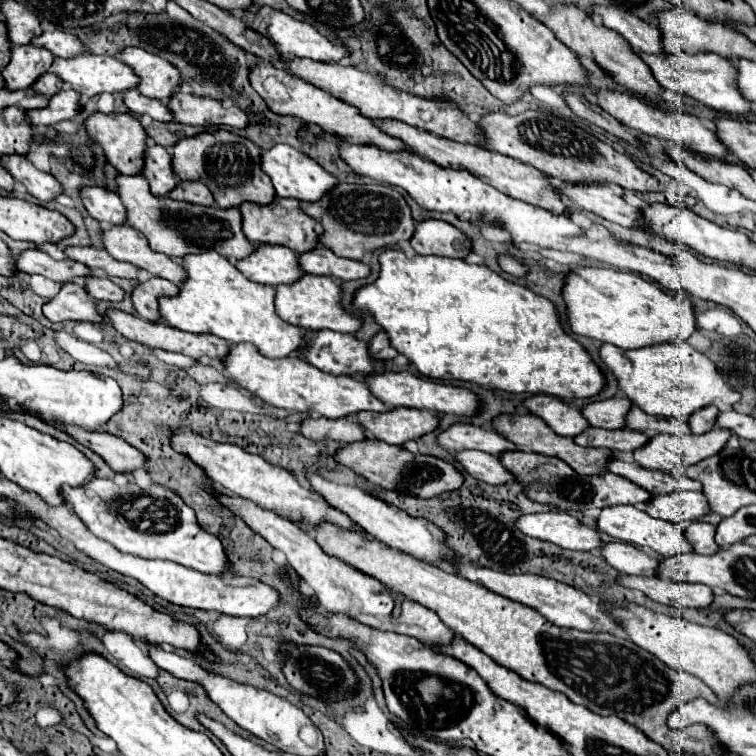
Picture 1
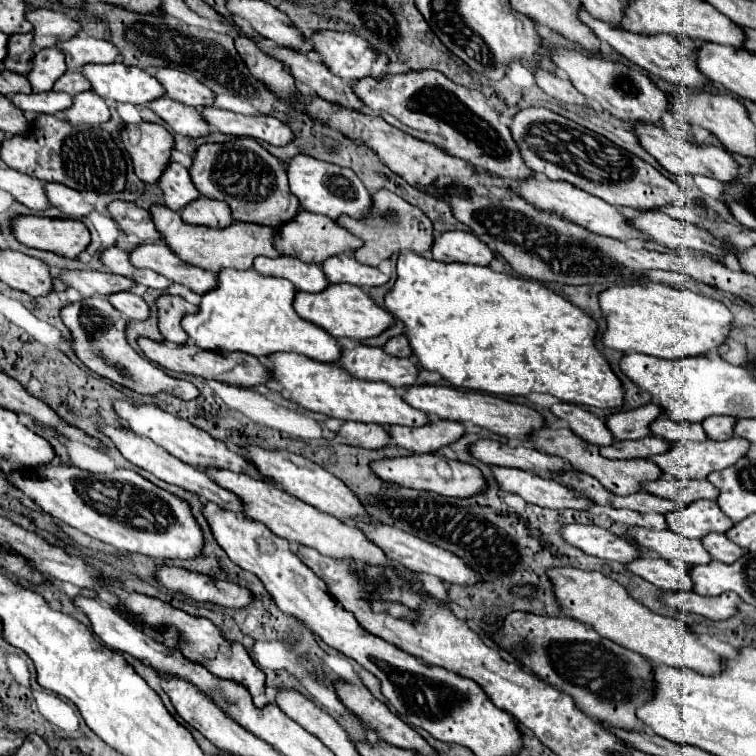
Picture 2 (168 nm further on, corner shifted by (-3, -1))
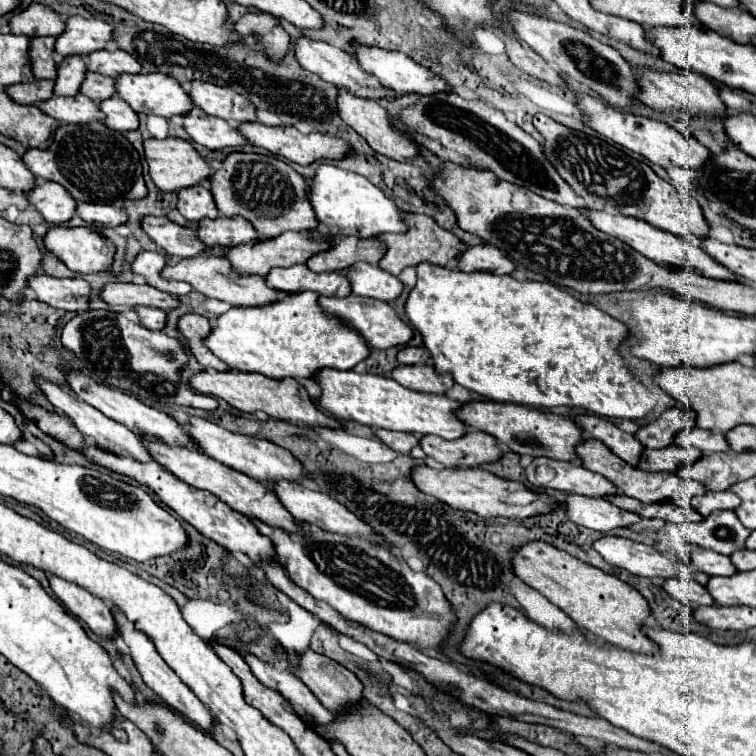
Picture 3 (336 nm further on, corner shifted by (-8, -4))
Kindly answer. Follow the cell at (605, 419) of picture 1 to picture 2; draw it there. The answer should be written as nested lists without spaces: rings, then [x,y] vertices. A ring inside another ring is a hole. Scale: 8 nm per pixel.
[[[647,403],[647,405],[641,405],[637,409],[631,409],[631,411],[611,413],[607,417],[605,425],[613,431],[613,437],[617,441],[621,441],[621,439],[641,439],[641,437],[649,435],[649,423],[653,419],[657,419],[659,413],[661,413],[659,405]]]

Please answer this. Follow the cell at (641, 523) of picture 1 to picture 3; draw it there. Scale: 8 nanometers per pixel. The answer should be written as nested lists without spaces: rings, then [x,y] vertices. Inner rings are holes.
[[[690,546],[690,562],[708,576],[734,576],[738,572],[728,556],[700,546]]]

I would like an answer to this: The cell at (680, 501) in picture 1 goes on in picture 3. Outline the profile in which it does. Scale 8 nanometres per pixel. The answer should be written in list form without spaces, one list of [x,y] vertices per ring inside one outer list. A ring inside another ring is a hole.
[[[732,510],[712,512],[708,518],[704,518],[698,524],[682,524],[680,530],[690,544],[726,556],[744,550],[746,538],[750,536],[750,530],[742,526],[742,522]]]

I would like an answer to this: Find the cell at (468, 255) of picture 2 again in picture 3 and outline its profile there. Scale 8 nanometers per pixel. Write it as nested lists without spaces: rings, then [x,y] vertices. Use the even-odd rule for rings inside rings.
[[[484,244],[462,252],[458,258],[458,268],[462,272],[490,272],[490,274],[512,274],[514,262],[506,258],[496,246]]]

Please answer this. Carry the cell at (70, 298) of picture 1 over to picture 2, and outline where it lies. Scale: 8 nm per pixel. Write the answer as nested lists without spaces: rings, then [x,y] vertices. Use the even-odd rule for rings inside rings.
[[[89,297],[77,303],[69,303],[61,309],[61,319],[67,325],[67,329],[73,335],[73,349],[79,355],[79,359],[97,375],[111,379],[113,383],[119,383],[123,387],[129,387],[137,393],[153,395],[159,391],[169,391],[179,399],[195,399],[199,395],[197,387],[179,377],[167,375],[159,365],[153,365],[153,361],[141,357],[125,339],[125,323],[127,319],[105,299],[105,297]]]

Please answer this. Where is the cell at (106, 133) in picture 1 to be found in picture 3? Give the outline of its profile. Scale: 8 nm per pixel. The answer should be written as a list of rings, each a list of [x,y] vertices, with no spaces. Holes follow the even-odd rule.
[[[150,138],[144,142],[144,152],[146,152],[150,176],[162,192],[178,192],[182,188],[202,184],[204,180],[210,180],[210,176],[212,176],[210,166],[204,162],[204,158],[194,150],[192,142],[188,142],[188,140],[180,140],[180,138],[156,140],[156,138]]]

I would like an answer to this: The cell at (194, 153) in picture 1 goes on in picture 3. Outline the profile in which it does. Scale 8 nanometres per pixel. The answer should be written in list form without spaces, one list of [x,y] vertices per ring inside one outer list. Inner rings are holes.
[[[230,154],[218,172],[210,178],[210,190],[216,200],[216,206],[224,218],[242,216],[252,222],[258,238],[268,240],[276,238],[286,230],[314,230],[318,226],[318,218],[310,208],[310,188],[306,180],[292,170],[286,162],[274,156],[260,154]]]

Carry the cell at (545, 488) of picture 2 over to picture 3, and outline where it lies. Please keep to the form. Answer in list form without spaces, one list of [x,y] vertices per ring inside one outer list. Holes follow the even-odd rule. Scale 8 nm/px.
[[[568,494],[566,512],[570,520],[574,520],[576,524],[590,530],[604,532],[604,534],[614,528],[630,528],[642,520],[640,516],[632,512],[616,508],[608,500],[588,498],[588,496],[578,496],[578,494]]]

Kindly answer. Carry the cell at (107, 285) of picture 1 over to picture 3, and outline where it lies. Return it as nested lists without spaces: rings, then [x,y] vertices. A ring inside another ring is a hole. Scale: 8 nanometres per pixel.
[[[138,306],[136,314],[142,320],[142,326],[150,328],[150,330],[164,330],[166,326],[166,312],[158,310],[158,308],[146,308],[146,306]]]

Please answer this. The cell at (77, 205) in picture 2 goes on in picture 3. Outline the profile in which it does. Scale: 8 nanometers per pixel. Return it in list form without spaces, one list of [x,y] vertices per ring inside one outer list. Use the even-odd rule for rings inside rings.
[[[78,204],[78,216],[86,220],[92,228],[102,228],[102,226],[122,226],[128,222],[128,214],[122,208],[110,206],[110,204]]]

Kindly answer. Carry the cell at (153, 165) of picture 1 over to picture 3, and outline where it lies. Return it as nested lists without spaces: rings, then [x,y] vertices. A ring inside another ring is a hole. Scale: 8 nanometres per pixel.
[[[208,184],[184,188],[178,192],[178,212],[188,222],[200,222],[202,218],[218,218],[218,208],[214,204]]]

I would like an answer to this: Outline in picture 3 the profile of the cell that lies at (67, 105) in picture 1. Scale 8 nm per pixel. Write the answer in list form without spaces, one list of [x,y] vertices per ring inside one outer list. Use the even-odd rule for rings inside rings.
[[[112,96],[104,102],[100,102],[100,108],[106,114],[104,124],[112,130],[130,132],[130,130],[136,130],[138,124],[140,124],[138,114],[120,96]]]

